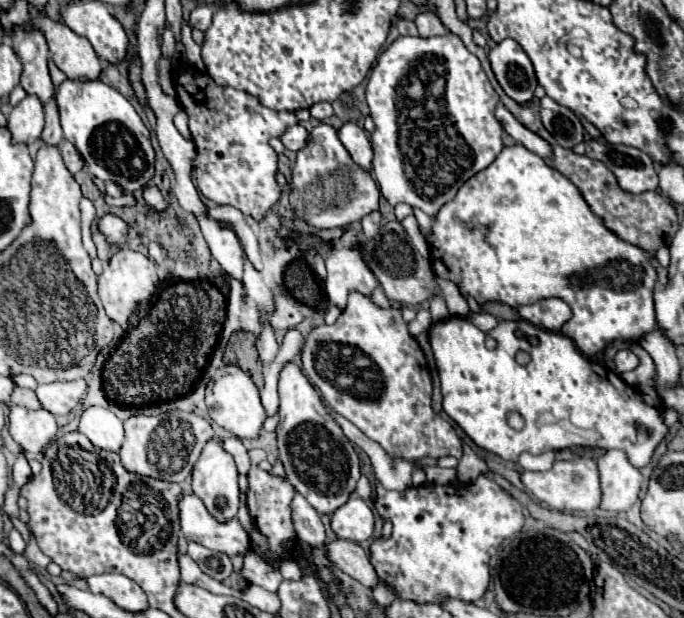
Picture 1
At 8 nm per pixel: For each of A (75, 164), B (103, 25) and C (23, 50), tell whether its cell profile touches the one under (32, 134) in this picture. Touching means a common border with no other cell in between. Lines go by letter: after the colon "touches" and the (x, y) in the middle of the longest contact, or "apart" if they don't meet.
A: apart
B: apart
C: touches (37, 96)

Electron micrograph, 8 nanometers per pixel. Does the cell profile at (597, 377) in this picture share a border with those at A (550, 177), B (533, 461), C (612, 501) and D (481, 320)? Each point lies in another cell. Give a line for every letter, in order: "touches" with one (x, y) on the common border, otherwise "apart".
A: touches (577, 347)
B: touches (534, 454)
C: touches (626, 457)
D: touches (479, 327)

